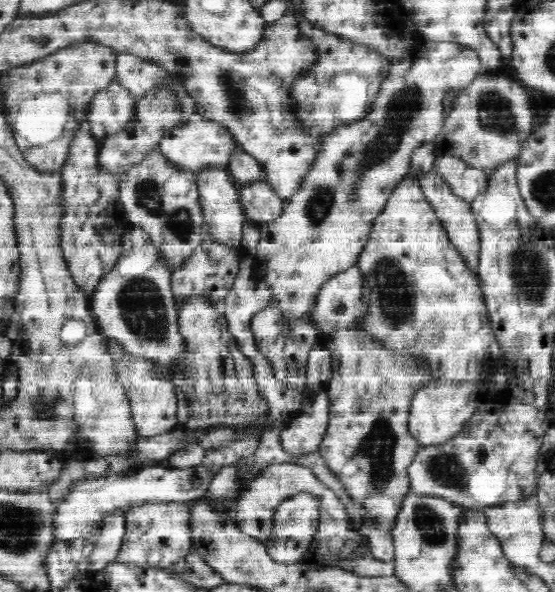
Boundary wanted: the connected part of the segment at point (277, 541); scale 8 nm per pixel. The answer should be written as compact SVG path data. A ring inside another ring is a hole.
M298 493L285 498L274 508L271 519L271 530L264 539L267 553L276 562L296 562L306 559L310 544L318 532L318 522L321 524L318 512L318 498L310 493Z

